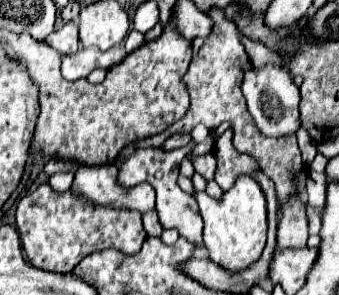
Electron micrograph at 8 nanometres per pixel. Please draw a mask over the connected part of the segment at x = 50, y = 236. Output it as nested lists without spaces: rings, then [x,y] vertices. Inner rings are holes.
[[[40,185],[36,191],[20,199],[16,209],[16,227],[28,261],[34,267],[60,273],[72,271],[86,255],[106,247],[114,247],[124,255],[134,255],[146,239],[140,213],[92,207],[86,201],[76,201],[70,191],[54,193],[48,185]]]

